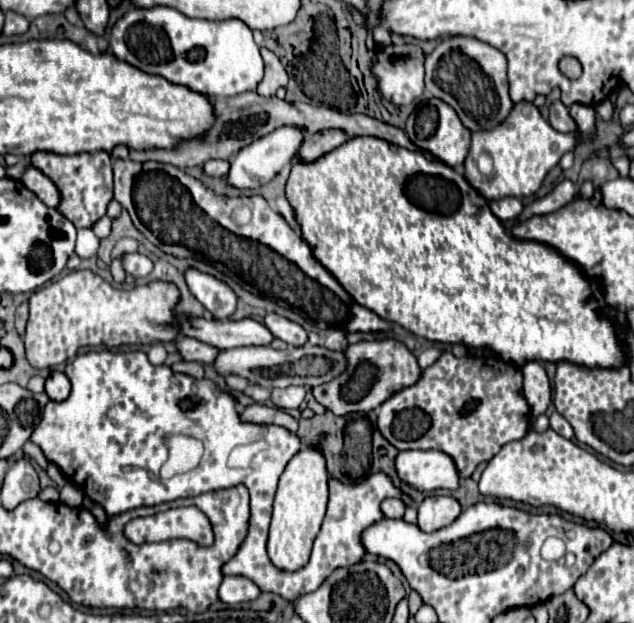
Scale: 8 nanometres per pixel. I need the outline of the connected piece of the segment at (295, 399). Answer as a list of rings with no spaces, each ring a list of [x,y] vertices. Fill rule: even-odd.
[[[289,386],[289,388],[273,388],[271,402],[281,410],[297,410],[305,398],[305,386]]]

